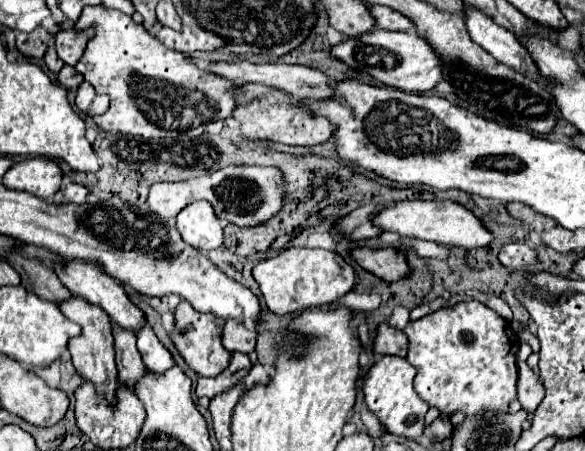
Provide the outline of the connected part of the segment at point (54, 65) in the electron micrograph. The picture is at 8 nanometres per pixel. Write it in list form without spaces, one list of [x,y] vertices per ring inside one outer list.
[[[51,42],[49,50],[47,50],[47,54],[45,54],[45,64],[47,64],[47,68],[49,68],[51,72],[55,72],[55,74],[57,74],[57,72],[63,68],[63,62],[59,60],[59,56],[57,56],[57,52],[55,52],[53,42]]]

